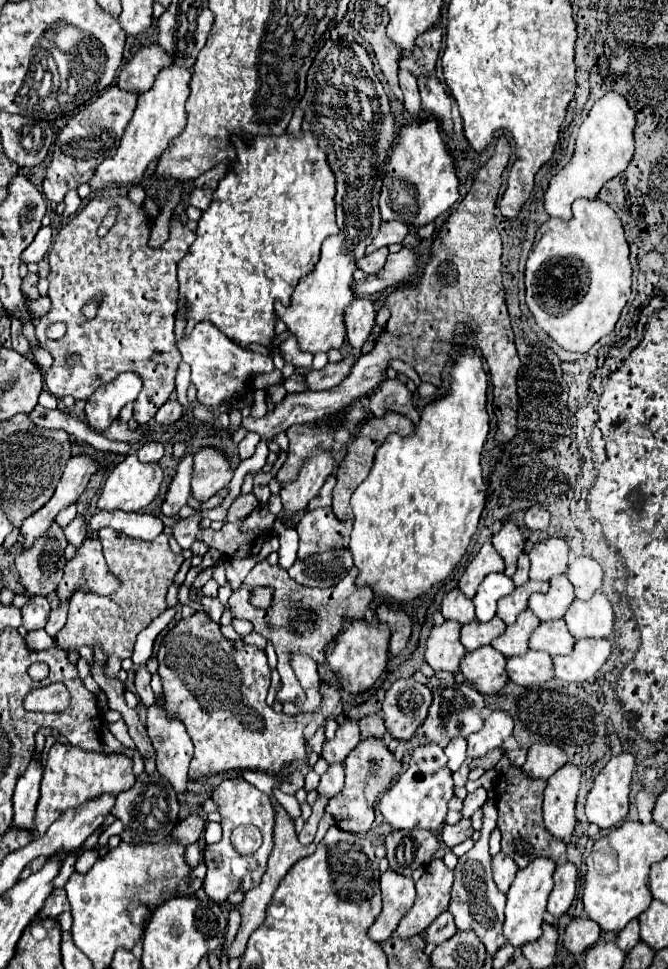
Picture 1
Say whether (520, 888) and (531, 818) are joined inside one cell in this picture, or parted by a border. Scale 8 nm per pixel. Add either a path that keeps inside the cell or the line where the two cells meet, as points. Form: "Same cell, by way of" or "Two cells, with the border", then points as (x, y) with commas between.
Two cells, with the border (520, 868), (524, 869), (537, 857), (550, 857), (558, 863)

